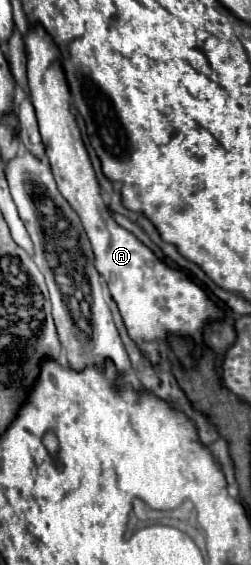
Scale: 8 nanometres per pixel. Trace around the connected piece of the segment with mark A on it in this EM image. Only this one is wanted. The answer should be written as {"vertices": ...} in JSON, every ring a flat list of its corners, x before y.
{"vertices":[[34,25,28,27,24,35,24,47,28,57,26,67,30,99,36,109,46,155,54,167,58,191,82,219,84,231,94,249,96,269,104,275,130,337,152,363,160,361,158,339,166,339,168,335,190,335,194,337,196,345,200,345,204,323,220,317,222,311,182,271,162,263,144,243,140,243,130,231,112,219,100,195,100,185,84,147,76,117,70,111,70,89,64,77,62,53,58,45,42,25]]}

